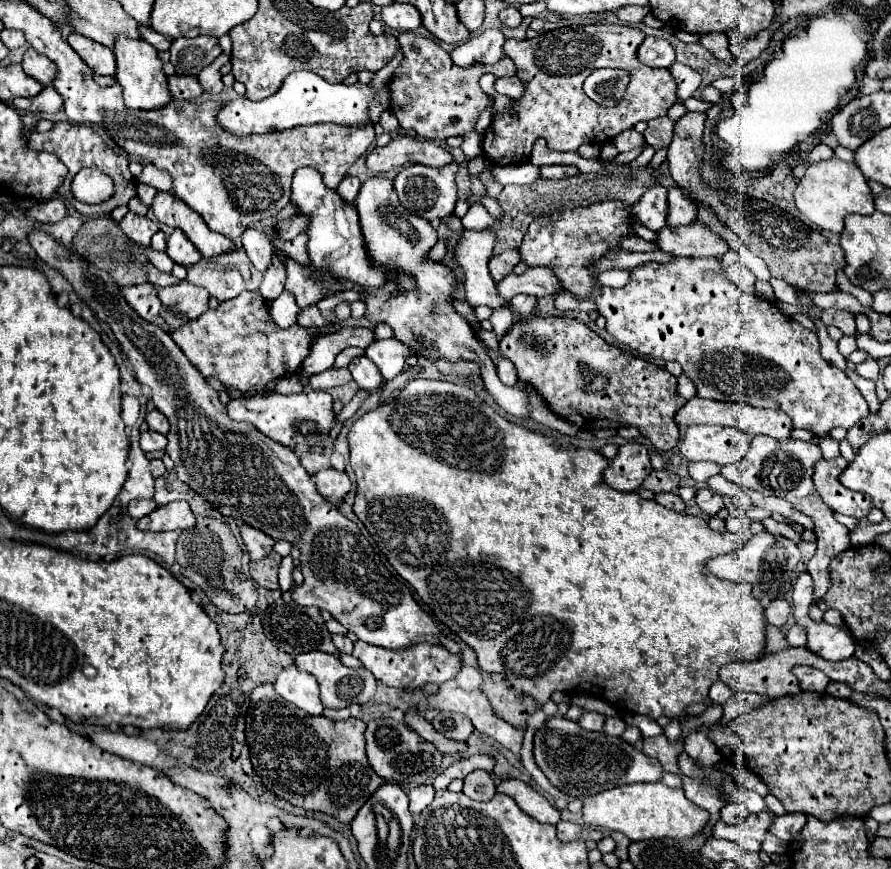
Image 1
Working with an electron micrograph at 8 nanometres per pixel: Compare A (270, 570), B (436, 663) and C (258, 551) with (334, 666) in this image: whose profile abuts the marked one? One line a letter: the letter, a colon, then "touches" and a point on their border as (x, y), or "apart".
A: apart
B: touches (371, 672)
C: apart

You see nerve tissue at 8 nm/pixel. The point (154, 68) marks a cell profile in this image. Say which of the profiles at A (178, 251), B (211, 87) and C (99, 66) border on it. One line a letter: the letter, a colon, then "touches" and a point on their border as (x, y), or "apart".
A: apart
B: apart
C: touches (115, 62)

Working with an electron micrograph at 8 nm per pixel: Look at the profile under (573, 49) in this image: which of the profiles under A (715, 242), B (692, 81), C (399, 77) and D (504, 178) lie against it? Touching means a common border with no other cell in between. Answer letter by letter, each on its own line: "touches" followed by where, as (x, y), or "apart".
A: apart
B: touches (675, 82)
C: touches (514, 63)
D: touches (510, 163)

